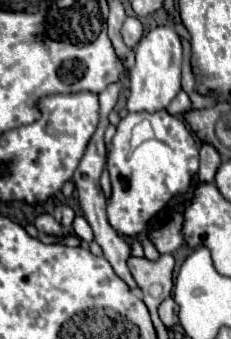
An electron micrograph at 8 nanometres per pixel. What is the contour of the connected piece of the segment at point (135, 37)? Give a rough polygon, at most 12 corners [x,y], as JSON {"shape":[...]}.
{"shape":[[126,18],[122,38],[134,48],[142,38],[142,22]]}

